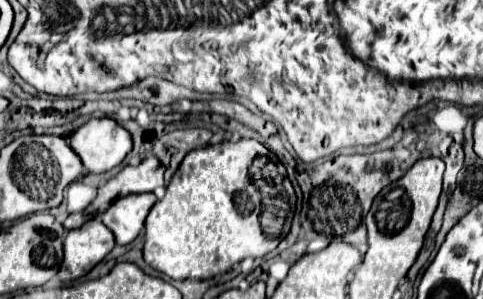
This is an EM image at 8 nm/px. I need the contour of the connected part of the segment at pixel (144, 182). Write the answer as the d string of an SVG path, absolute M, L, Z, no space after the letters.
M148 156L138 166L122 168L112 180L100 186L96 200L84 212L70 214L64 220L64 228L74 230L82 226L90 216L104 212L116 198L138 194L138 192L154 192L160 186L164 186L164 166L154 156Z

